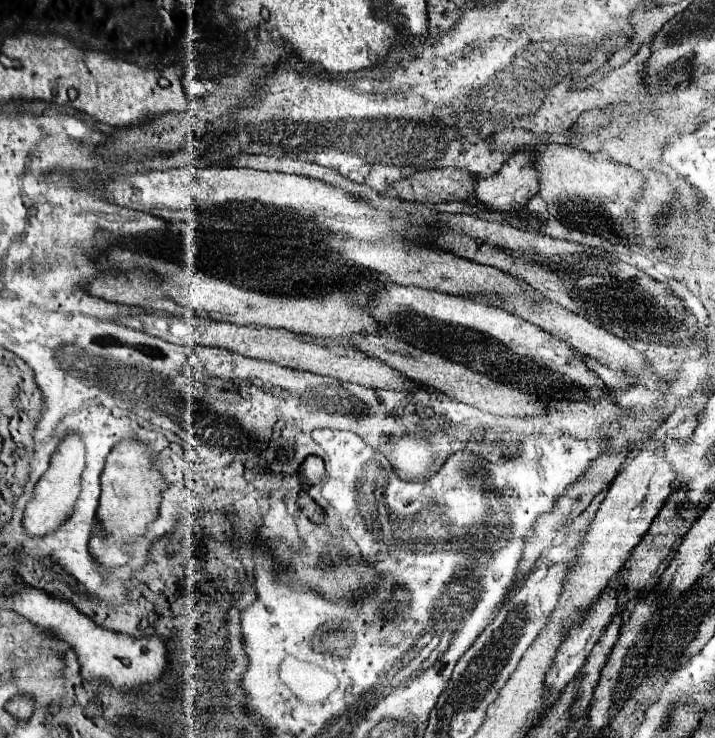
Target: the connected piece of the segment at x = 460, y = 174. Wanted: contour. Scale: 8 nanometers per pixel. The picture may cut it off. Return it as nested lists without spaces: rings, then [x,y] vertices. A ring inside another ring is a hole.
[[[430,169],[430,171],[420,171],[420,173],[414,173],[406,179],[400,179],[392,185],[396,197],[400,199],[406,199],[406,201],[418,201],[418,203],[442,203],[442,201],[468,201],[468,203],[474,203],[472,201],[472,185],[476,183],[476,177],[472,177],[472,173],[464,171],[464,169]]]

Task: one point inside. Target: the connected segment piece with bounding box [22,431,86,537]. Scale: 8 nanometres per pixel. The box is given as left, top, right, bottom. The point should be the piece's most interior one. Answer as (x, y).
(54, 496)

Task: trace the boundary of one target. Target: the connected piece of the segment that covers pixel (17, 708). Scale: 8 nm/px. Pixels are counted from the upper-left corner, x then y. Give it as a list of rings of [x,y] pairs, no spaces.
[[[16,695],[8,705],[6,705],[6,711],[18,719],[18,721],[28,721],[32,717],[32,711],[34,711],[34,705],[32,705],[32,697],[28,695]]]

